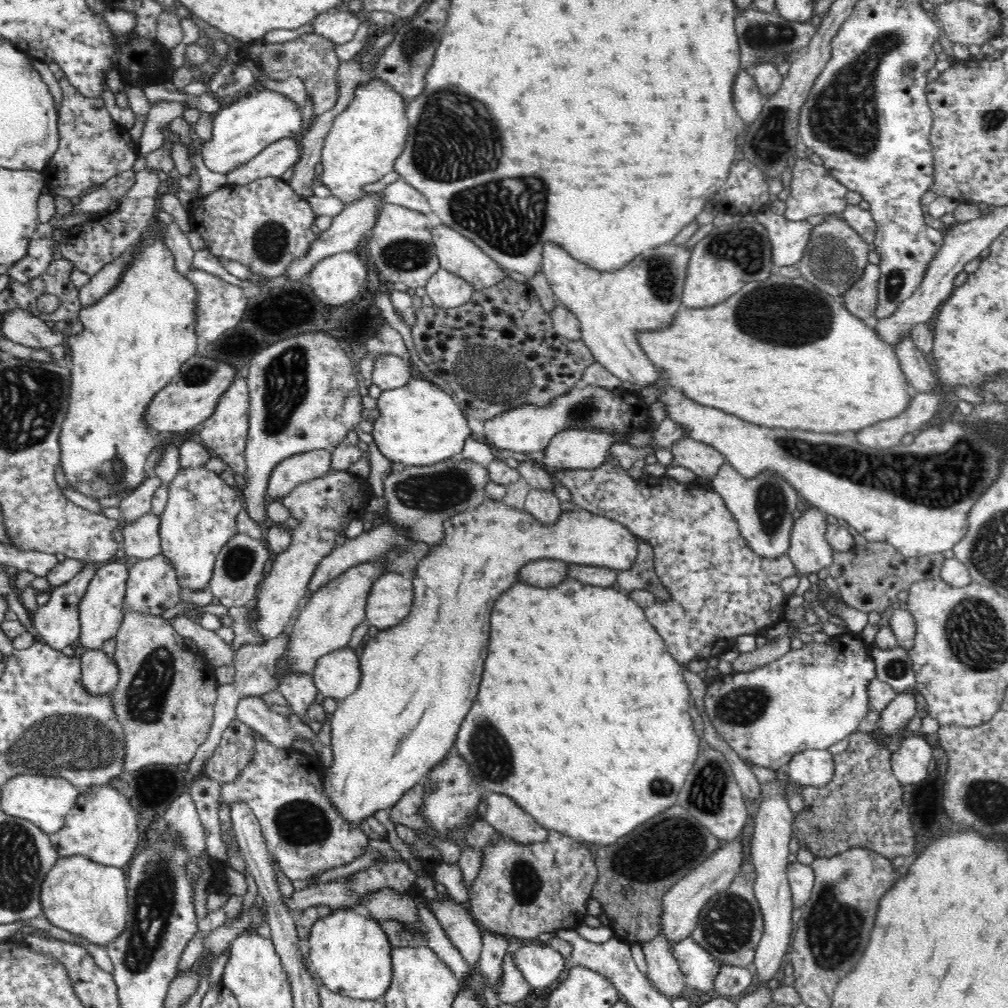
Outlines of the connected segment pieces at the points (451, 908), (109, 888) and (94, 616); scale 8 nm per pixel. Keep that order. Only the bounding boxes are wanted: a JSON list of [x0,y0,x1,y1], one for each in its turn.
[[432,900,483,966],[41,856,128,944],[77,557,129,650]]

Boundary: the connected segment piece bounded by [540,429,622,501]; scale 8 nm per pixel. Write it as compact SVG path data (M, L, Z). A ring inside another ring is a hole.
M568 429L555 434L544 448L544 459L540 461L540 465L543 466L542 470L548 473L557 497L561 501L571 499L569 491L555 480L555 472L562 472L562 470L588 471L599 468L607 460L610 446L620 443L622 443L620 435L604 434L604 431L598 430Z

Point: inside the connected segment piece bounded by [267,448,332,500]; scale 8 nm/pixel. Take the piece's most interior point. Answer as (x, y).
(304, 466)

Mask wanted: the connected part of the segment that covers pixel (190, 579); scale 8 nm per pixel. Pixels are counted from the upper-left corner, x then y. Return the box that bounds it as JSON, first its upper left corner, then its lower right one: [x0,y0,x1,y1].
[158,465,244,596]

